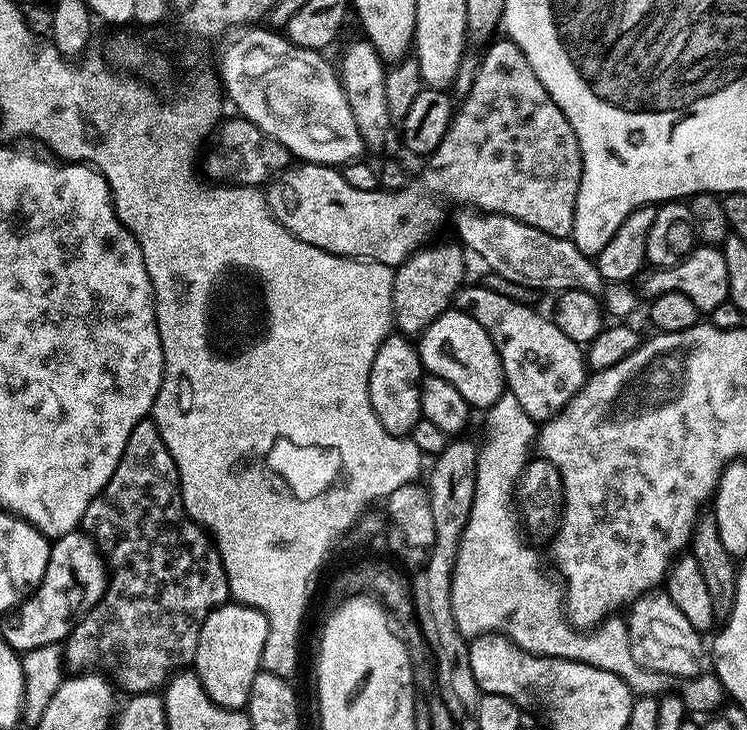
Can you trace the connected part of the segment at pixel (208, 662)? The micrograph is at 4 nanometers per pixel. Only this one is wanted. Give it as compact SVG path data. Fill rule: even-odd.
M221 604L204 619L198 638L194 671L200 677L200 685L215 704L238 709L247 705L254 678L262 670L260 659L266 646L267 633L266 618L249 604Z

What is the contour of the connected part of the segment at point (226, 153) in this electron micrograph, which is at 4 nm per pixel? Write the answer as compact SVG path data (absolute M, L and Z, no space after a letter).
M236 114L233 117L233 120L225 119L219 125L214 136L216 149L205 160L203 157L202 168L205 168L213 176L209 177L216 182L231 181L236 186L267 185L269 181L289 167L290 155L288 150L286 146L282 146L281 142L268 137L258 126L244 119L243 116Z

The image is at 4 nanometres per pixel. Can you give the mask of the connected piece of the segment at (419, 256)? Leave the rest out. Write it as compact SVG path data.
M459 243L436 244L433 248L421 246L395 269L392 278L392 318L395 327L409 338L421 332L443 312L453 307L456 292L465 283L465 249Z

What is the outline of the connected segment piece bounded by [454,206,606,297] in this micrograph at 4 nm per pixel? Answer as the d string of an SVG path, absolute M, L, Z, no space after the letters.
M460 206L454 211L459 243L467 251L472 250L502 279L524 288L552 290L554 294L578 289L594 297L603 295L606 282L601 278L601 272L591 257L578 250L571 237L546 234L508 215L482 212L470 206Z

